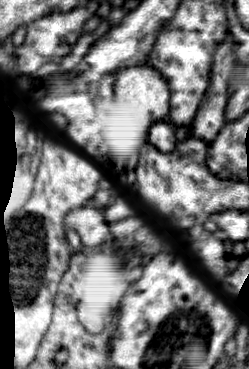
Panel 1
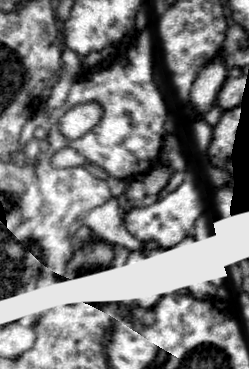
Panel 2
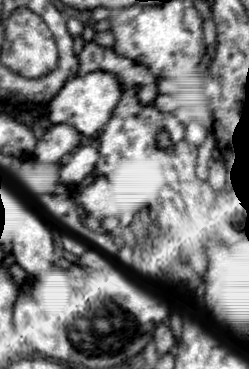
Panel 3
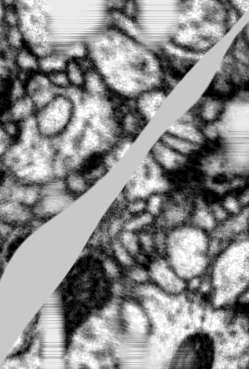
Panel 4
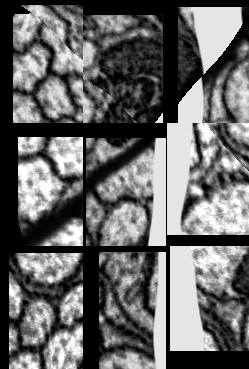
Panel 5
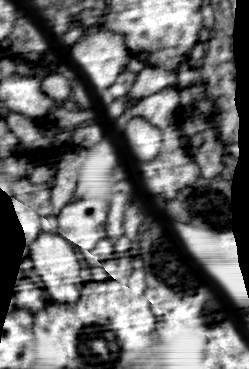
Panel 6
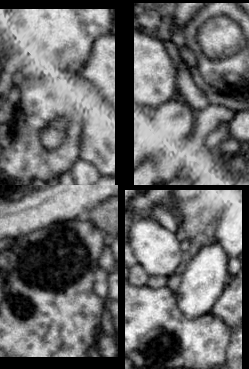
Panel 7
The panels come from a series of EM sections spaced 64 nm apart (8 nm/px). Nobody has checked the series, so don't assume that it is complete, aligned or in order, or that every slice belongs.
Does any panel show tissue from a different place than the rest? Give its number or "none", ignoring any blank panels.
5

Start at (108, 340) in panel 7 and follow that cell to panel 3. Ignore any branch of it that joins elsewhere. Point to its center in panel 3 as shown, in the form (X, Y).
(165, 341)

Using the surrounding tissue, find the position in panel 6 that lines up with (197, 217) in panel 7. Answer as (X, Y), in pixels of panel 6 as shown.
(40, 200)

